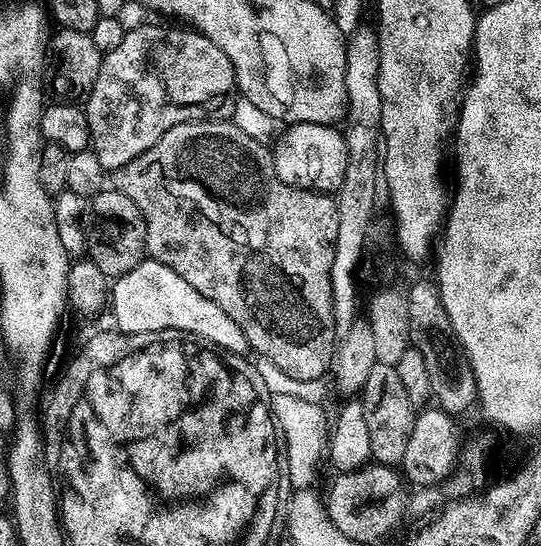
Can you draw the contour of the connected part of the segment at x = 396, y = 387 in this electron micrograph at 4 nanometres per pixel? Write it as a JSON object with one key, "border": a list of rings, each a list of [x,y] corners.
{"border":[[[377,363],[372,366],[366,377],[362,392],[366,426],[370,432],[370,453],[377,464],[395,468],[406,457],[406,444],[410,442],[410,433],[414,429],[417,408],[410,405],[406,397],[406,388],[402,386],[402,377],[398,377],[395,366],[390,363]]]}

